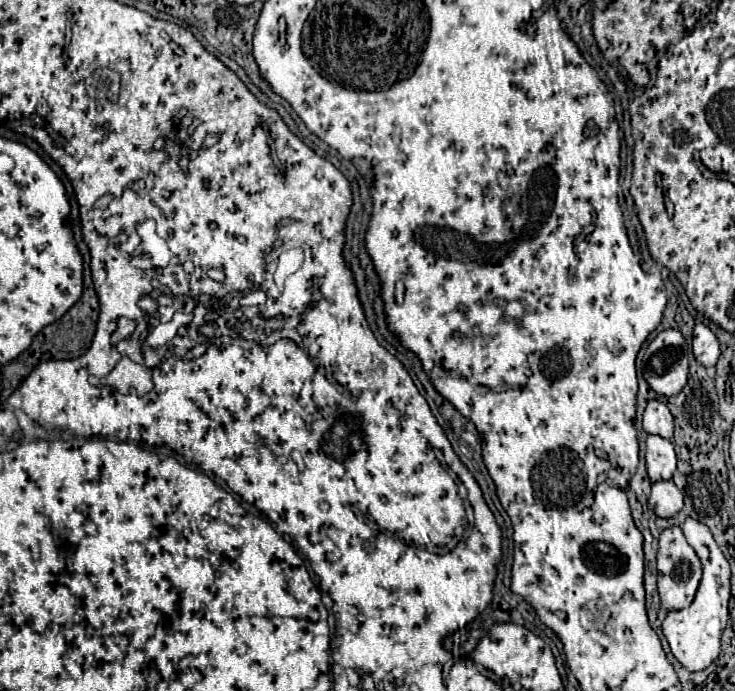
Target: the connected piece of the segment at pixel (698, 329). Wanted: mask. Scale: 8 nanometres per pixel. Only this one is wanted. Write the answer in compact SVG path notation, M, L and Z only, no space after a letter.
M703 322L695 324L693 356L703 368L711 368L719 360L719 342L717 342L715 334Z

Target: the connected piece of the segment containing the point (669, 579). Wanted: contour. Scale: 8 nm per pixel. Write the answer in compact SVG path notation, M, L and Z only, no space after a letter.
M673 526L663 530L659 538L659 552L657 552L657 588L661 596L661 608L671 612L671 610L683 610L693 602L693 596L697 592L699 580L701 580L701 562L695 554L695 550L687 544L681 528Z

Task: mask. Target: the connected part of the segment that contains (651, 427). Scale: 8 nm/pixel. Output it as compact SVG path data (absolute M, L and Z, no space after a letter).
M651 400L647 404L647 408L643 412L643 430L647 434L657 434L661 438L673 436L673 416L663 402Z

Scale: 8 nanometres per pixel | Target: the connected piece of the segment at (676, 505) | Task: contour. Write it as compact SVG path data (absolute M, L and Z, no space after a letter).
M661 480L651 486L649 508L659 518L673 518L683 508L683 494L675 488L673 480Z

